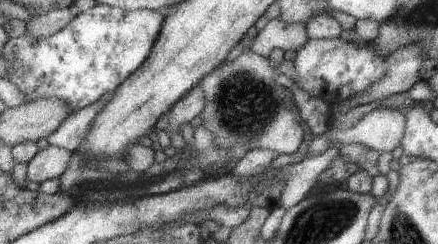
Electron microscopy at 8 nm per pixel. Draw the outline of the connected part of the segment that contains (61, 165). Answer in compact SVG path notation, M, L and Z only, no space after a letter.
M55 145L37 151L27 165L27 179L40 184L45 179L59 178L74 162L74 155Z

